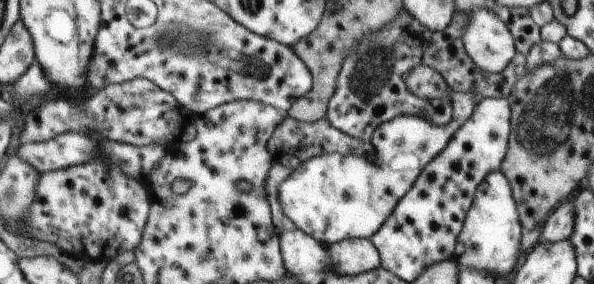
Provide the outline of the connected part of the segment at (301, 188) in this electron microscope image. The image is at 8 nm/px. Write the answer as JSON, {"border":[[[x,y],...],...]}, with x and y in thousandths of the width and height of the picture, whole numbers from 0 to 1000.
{"border":[[[717,229],[700,232],[697,246],[692,246],[685,261],[682,296],[694,331],[710,338],[710,345],[744,345],[754,331],[754,345],[761,345],[764,387],[761,423],[751,444],[734,444],[714,415],[707,423],[705,408],[667,408],[663,423],[645,430],[633,451],[623,493],[630,518],[630,549],[633,549],[630,563],[623,563],[620,549],[559,539],[542,542],[503,577],[492,606],[492,620],[485,620],[485,634],[471,648],[468,662],[468,711],[478,754],[495,782],[498,806],[530,835],[547,866],[596,838],[623,842],[657,768],[670,708],[694,669],[714,588],[744,542],[744,528],[753,521],[759,489],[764,486],[766,465],[793,419],[808,359],[801,356],[793,331],[764,324],[764,317],[758,324],[747,289],[747,268],[737,246]]]}

